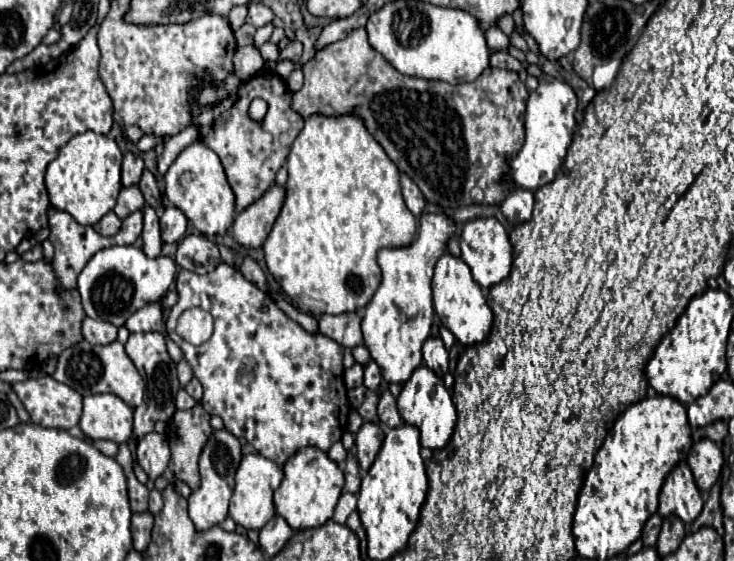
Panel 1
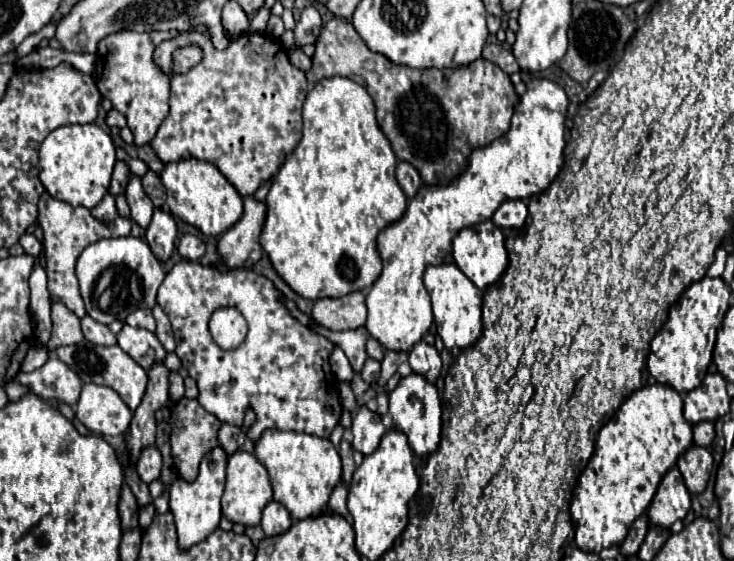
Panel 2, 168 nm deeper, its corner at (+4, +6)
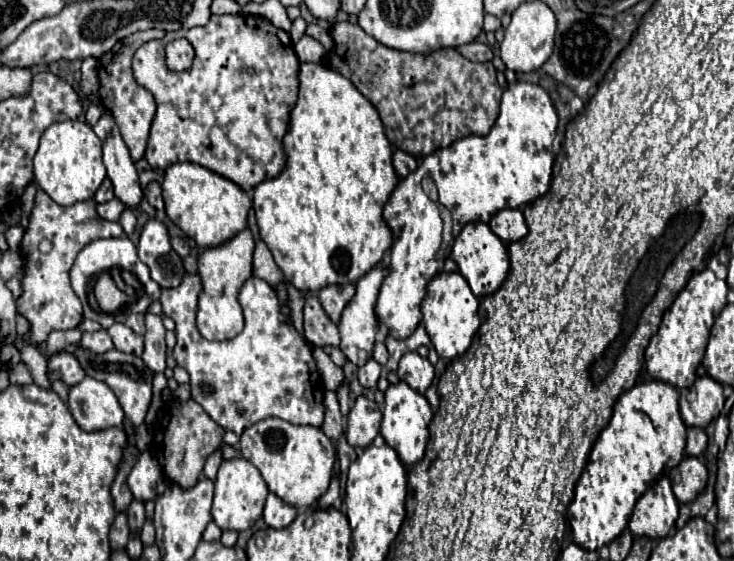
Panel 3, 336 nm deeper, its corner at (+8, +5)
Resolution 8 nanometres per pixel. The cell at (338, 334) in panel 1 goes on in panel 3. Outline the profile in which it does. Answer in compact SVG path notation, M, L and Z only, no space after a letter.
M344 284L344 286L326 286L324 290L318 292L318 300L324 308L324 312L328 314L328 318L338 324L344 306L350 302L350 298L356 294L356 288L352 284Z

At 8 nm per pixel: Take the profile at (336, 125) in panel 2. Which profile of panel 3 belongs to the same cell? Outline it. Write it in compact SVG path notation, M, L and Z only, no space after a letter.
M300 64L300 94L298 94L298 102L292 110L292 118L290 118L290 132L284 136L284 150L286 150L286 168L282 170L280 176L272 178L272 180L264 180L260 182L260 186L254 188L254 210L256 210L256 220L258 220L258 228L260 228L260 238L266 242L266 246L270 248L278 268L282 270L284 278L298 290L302 292L318 292L324 286L334 286L334 284L356 284L366 272L370 272L372 268L376 268L386 250L392 246L392 232L388 230L384 218L382 218L382 208L386 206L392 190L398 184L398 176L392 168L392 146L384 134L384 126L380 122L380 116L376 112L376 108L356 90L356 86L344 78L342 74L336 74L332 70L328 70L322 64Z

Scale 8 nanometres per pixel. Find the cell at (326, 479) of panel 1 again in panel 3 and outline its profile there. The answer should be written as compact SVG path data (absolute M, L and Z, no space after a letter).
M266 418L244 430L240 436L240 452L260 470L268 490L294 508L314 506L318 502L328 490L336 460L334 444L320 428L296 426L280 418Z

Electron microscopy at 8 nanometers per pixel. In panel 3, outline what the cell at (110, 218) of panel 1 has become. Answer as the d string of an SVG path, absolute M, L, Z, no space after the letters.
M112 198L110 202L104 202L104 204L96 204L96 212L100 214L100 218L106 218L106 220L118 220L124 208L126 206L118 198Z

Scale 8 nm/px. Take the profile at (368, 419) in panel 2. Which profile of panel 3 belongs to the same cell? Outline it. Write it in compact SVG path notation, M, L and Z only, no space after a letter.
M364 396L356 398L348 414L348 428L346 428L348 444L354 448L370 446L380 432L380 424L382 424L382 412L378 404Z

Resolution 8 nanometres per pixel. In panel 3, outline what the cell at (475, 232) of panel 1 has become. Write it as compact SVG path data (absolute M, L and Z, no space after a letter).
M472 222L462 228L462 232L458 234L454 248L452 248L452 260L456 262L458 272L466 278L466 282L470 284L470 288L476 296L486 296L486 294L496 292L500 288L500 284L504 282L508 268L510 268L508 250L506 250L504 242L484 222Z

